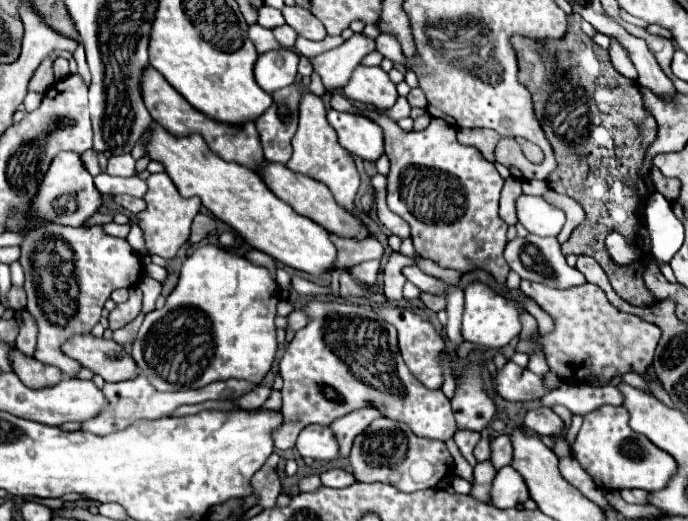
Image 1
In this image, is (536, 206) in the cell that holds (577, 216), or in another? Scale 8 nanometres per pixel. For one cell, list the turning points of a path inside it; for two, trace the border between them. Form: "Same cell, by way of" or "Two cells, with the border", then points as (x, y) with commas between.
Two cells, with the border (544, 196), (544, 199), (548, 201), (548, 203), (551, 203), (552, 205), (554, 205), (554, 207), (561, 209), (565, 213), (565, 224), (557, 237)

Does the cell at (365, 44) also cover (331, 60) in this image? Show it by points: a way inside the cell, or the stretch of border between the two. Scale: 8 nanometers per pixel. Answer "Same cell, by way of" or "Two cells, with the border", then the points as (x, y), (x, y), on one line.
Same cell, by way of (347, 50)

